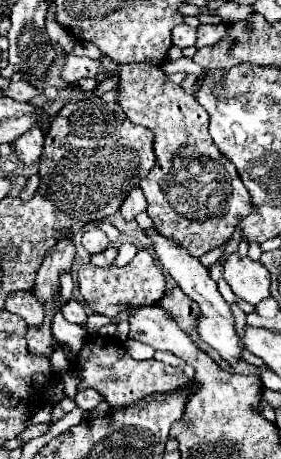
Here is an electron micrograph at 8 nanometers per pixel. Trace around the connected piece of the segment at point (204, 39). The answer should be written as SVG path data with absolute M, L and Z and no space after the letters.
M219 22L219 24L201 24L197 28L197 42L195 46L197 48L203 48L203 46L213 46L217 42L221 42L225 36L227 36L227 24L225 22Z

